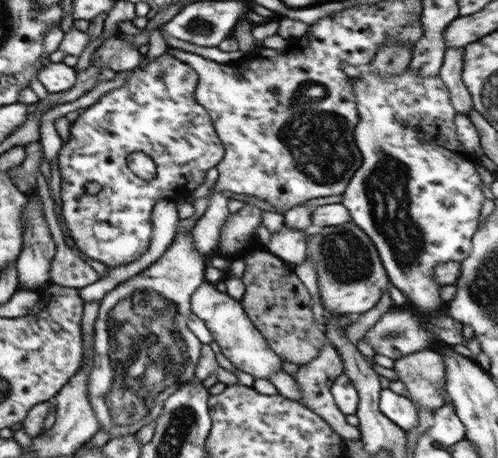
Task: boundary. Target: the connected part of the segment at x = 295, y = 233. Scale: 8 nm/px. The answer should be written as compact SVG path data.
M283 224L278 232L271 234L270 242L267 243L265 249L284 262L296 266L304 262L307 235L306 231L296 230Z

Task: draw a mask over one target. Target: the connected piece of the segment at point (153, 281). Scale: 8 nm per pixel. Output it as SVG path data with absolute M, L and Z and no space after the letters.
M191 230L187 232L178 232L172 244L166 249L166 252L149 267L146 267L143 271L128 279L124 283L120 283L115 286L100 302L98 303L99 313L95 322L95 338L94 338L94 368L90 372L90 378L88 378L88 402L90 407L94 410L94 415L99 422L99 428L109 432L110 438L118 438L119 436L126 436L127 434L135 434L144 428L146 424L150 424L152 421L156 421L165 408L165 402L168 399L168 395L171 395L177 388L182 385L186 385L188 382L194 382L198 380L195 376L195 369L199 362L201 354L202 344L198 338L192 335L192 332L187 328L187 318L191 312L190 299L195 288L198 288L202 281L205 280L204 272L208 265L209 256L202 256L195 249L195 240L191 236Z

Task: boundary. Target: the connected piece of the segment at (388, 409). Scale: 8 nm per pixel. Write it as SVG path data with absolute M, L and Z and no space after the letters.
M390 389L381 390L379 408L384 416L405 432L410 432L419 425L414 403Z

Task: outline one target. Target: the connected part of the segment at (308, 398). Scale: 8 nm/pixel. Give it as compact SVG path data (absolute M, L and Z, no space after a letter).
M327 338L326 342L324 342L322 352L320 352L316 358L313 358L311 362L308 362L308 364L300 366L298 372L292 376L294 381L296 381L296 385L298 385L299 391L301 394L304 394L304 396L302 396L302 405L326 421L332 427L332 430L342 437L343 441L355 441L361 439L361 432L358 430L358 427L346 422L345 415L337 408L331 393L332 385L334 385L334 381L338 379L341 367L342 357L338 354L338 350L334 350L332 342Z

